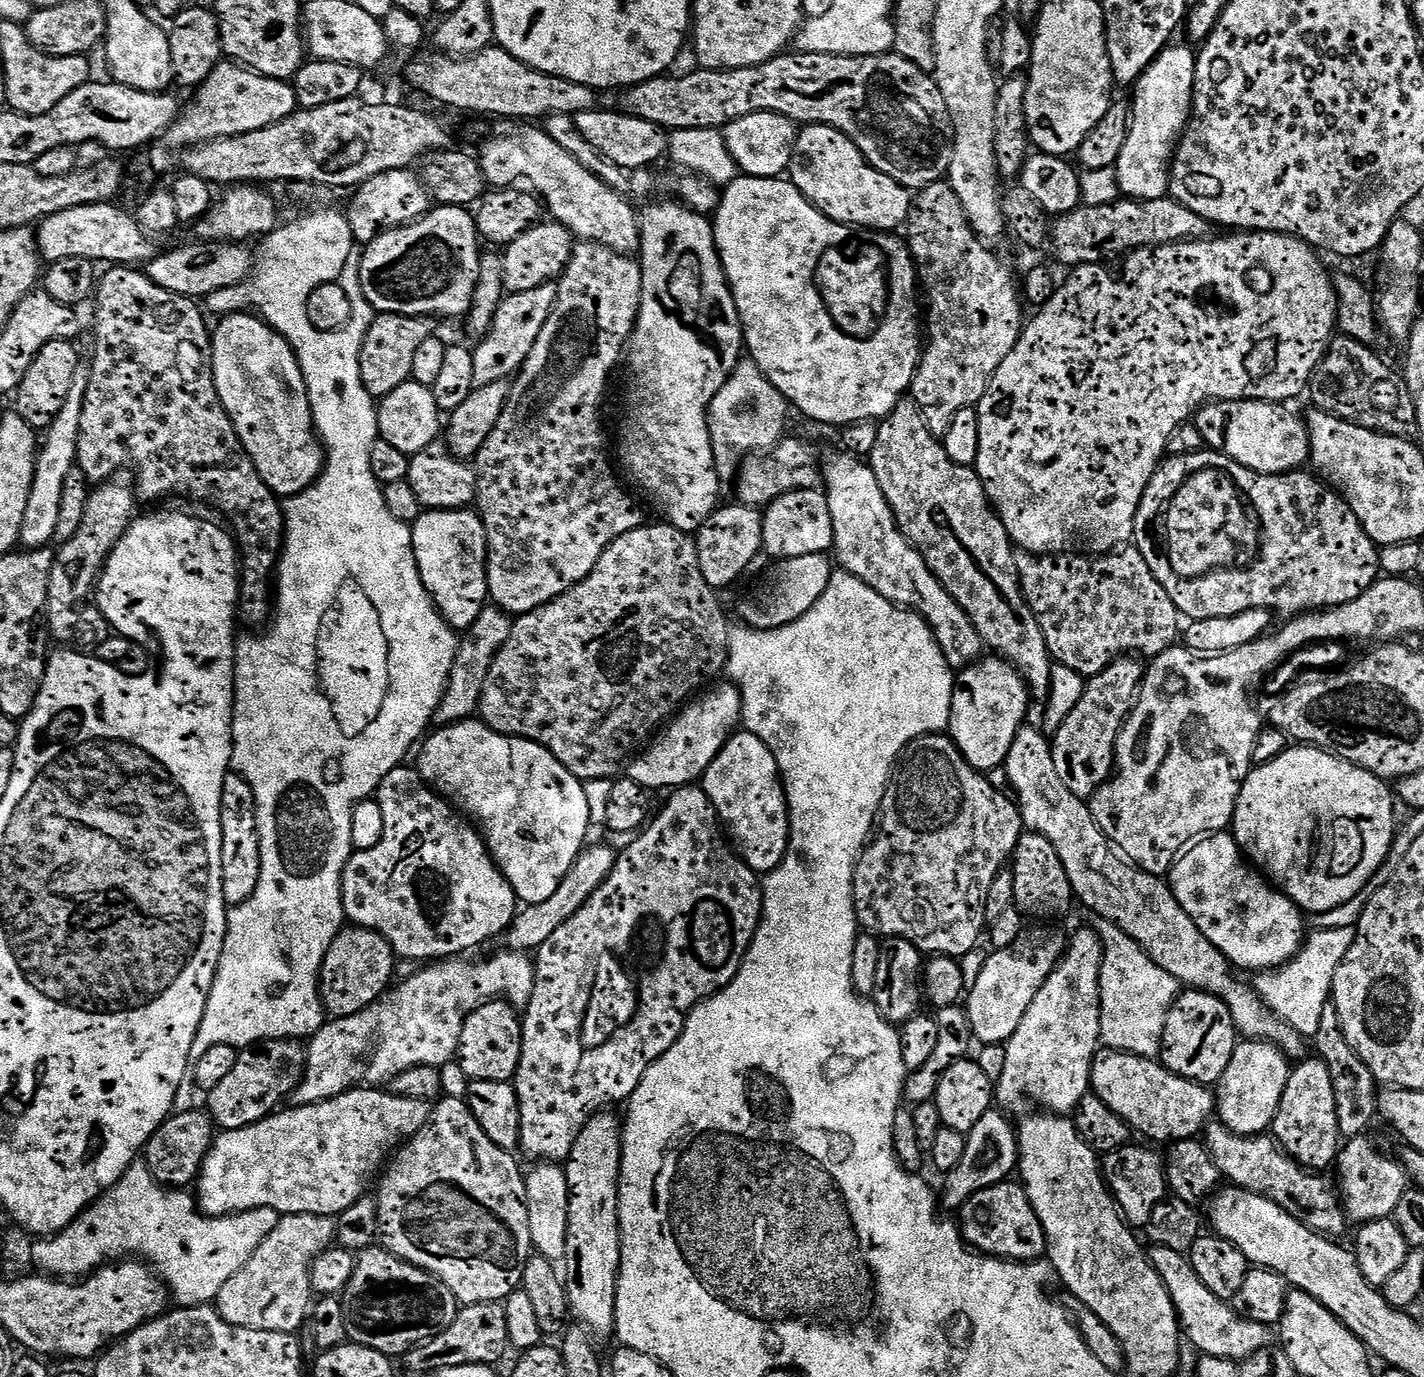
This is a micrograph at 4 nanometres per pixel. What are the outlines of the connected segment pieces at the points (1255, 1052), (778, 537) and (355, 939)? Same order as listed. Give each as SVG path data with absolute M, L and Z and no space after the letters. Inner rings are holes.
M1248 1038L1237 1043L1230 1058L1230 1066L1226 1066L1224 1076L1218 1082L1219 1087L1224 1087L1224 1096L1228 1099L1229 1106L1236 1108L1228 1124L1237 1136L1259 1136L1267 1133L1276 1119L1276 1111L1286 1090L1290 1071L1289 1057L1283 1047L1276 1045L1275 1048L1266 1041L1264 1038Z
M803 488L801 492L787 492L767 505L764 517L763 551L773 558L788 560L800 555L827 553L832 548L834 526L830 518L828 497L816 488Z
M345 927L334 938L320 967L318 995L329 1017L353 1016L375 1004L389 991L392 967L398 964L392 948L371 928Z

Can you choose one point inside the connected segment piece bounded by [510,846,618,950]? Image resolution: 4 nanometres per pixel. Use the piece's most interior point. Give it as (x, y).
(531, 929)

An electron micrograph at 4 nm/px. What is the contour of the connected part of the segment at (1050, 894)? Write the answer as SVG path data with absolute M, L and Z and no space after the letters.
M1023 831L1019 841L1013 849L1012 863L1010 869L1014 876L1014 896L1015 907L1020 914L1027 919L1038 918L1040 922L1048 922L1050 918L1056 918L1069 912L1074 897L1069 878L1066 876L1066 870L1062 867L1061 859L1058 858L1058 852L1051 845L1050 840L1040 832Z

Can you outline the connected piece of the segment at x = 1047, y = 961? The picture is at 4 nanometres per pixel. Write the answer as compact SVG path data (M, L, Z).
M1048 926L1036 927L1040 928L1029 927L1021 932L1009 948L993 951L993 956L981 966L976 981L973 984L971 981L966 996L966 1011L973 1037L981 1045L1003 1045L1010 1039L1023 1014L1034 1002L1038 990L1042 990L1046 978L1056 969L1064 954L1066 940L1063 935L1060 937L1058 933L1051 932Z

